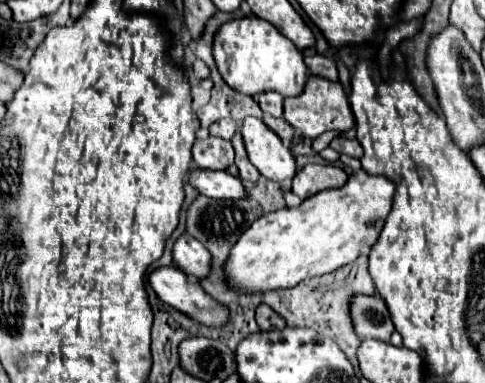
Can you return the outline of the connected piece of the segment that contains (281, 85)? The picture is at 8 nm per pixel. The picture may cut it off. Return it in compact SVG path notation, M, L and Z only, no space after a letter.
M240 17L226 23L214 39L214 57L224 81L238 93L252 97L268 91L280 93L282 97L298 97L310 77L302 51L274 25L258 17Z

